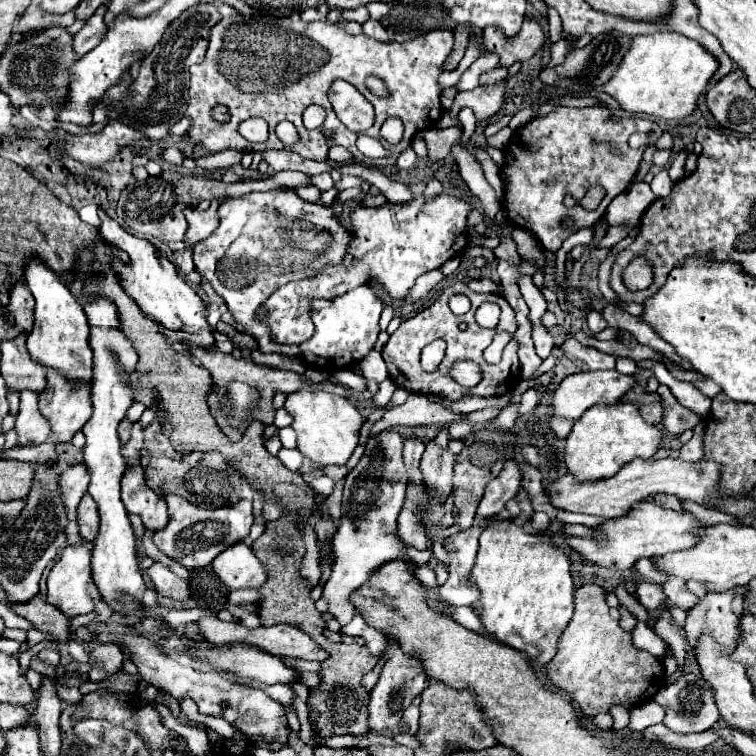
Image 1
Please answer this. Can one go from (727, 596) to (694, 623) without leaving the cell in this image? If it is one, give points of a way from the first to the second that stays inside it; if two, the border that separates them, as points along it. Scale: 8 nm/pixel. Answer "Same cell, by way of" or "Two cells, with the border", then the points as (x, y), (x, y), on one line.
Same cell, by way of (700, 610)

